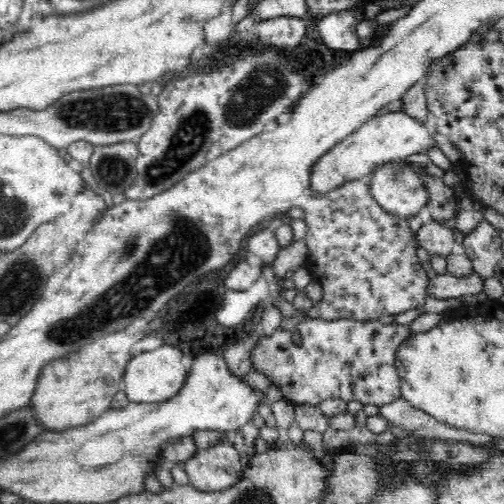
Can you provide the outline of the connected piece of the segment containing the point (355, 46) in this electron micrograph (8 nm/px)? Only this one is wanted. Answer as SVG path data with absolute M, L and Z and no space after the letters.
M359 7L358 10L327 14L314 24L314 28L329 49L356 53L362 50L356 24L364 18L363 9Z

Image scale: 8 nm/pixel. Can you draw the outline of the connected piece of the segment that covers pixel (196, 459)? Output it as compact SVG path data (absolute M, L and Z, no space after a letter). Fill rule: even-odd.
M227 438L212 448L198 449L190 460L184 462L189 482L204 492L232 488L244 470L240 455Z

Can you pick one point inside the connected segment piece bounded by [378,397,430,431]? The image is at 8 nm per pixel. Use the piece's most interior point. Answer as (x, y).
(400, 413)

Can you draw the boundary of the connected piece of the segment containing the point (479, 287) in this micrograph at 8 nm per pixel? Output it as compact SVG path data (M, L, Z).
M472 272L465 277L448 273L436 275L428 282L428 297L435 299L461 298L468 295L480 295L484 290L484 281L478 273Z

